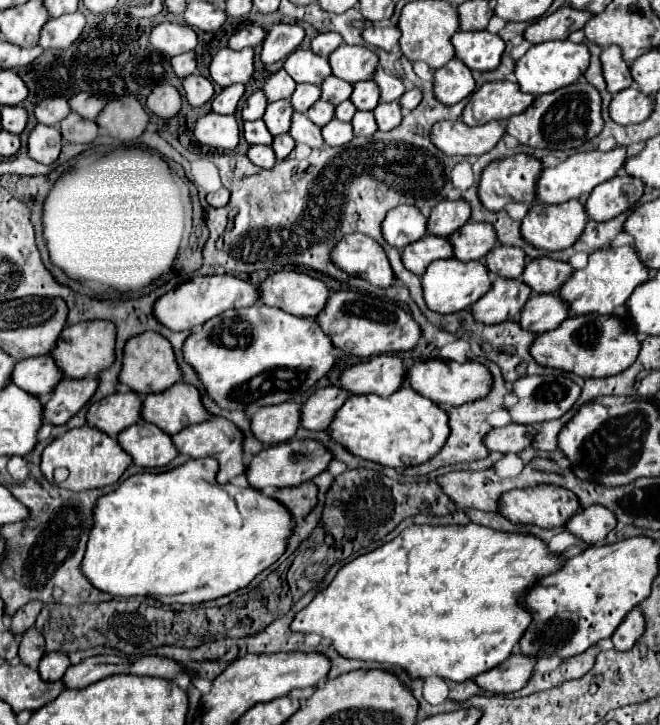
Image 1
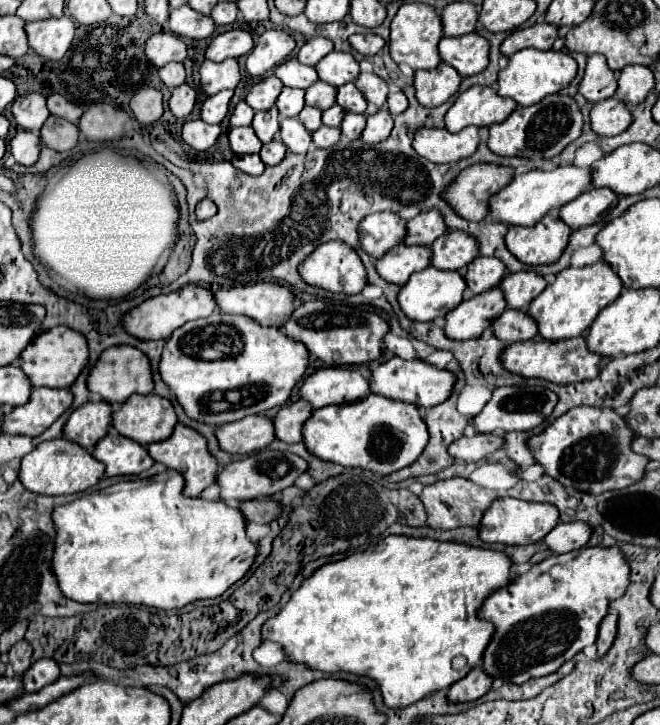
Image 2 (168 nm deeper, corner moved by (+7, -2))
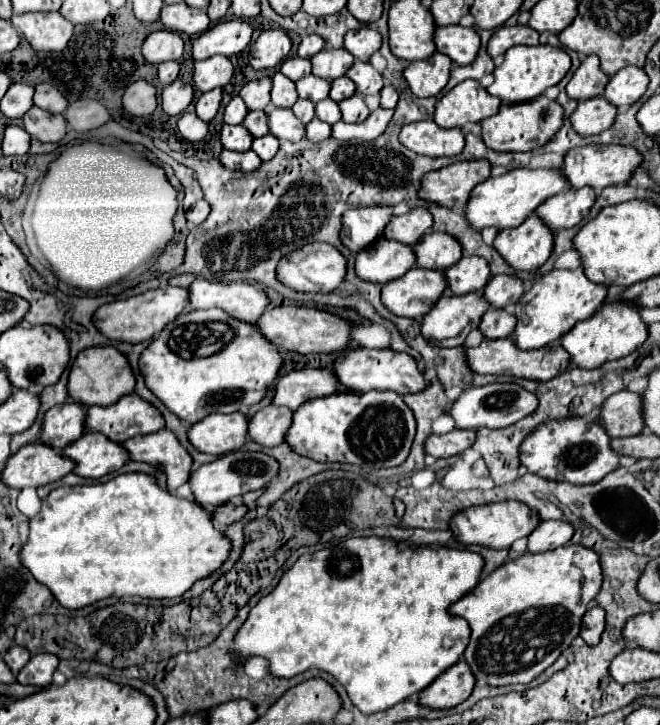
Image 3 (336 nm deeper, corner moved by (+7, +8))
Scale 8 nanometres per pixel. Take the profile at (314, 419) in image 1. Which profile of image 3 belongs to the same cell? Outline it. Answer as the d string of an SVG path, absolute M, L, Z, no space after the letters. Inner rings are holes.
M265 406L249 422L249 438L261 446L277 446L285 442L285 434L293 422L293 412L285 406Z

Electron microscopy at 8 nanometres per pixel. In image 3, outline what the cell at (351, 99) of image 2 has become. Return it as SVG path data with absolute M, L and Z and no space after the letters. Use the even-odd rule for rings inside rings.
M341 76L341 78L333 80L329 98L333 98L335 102L341 102L345 98L351 98L353 94L355 94L355 84L353 84L353 80L349 76Z

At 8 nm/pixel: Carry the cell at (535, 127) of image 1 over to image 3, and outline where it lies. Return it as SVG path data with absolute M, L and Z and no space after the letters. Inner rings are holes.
M537 96L529 102L519 104L503 104L499 112L481 122L483 126L483 142L497 152L529 152L545 146L563 126L565 110L557 100L549 100L547 96Z

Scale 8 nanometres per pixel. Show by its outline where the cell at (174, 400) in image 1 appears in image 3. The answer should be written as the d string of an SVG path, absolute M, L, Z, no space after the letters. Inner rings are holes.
M127 394L125 398L121 398L111 406L91 406L87 410L87 430L97 430L113 442L125 442L127 438L133 438L139 434L151 434L161 428L165 428L163 414L147 400L139 398L137 394Z

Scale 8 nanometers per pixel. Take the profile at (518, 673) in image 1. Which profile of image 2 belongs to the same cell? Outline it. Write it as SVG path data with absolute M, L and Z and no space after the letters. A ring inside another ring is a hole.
M481 666L471 668L471 672L461 678L457 684L453 684L447 692L449 702L457 704L457 702L473 702L479 700L481 696L485 696L491 688L491 678L481 670Z

